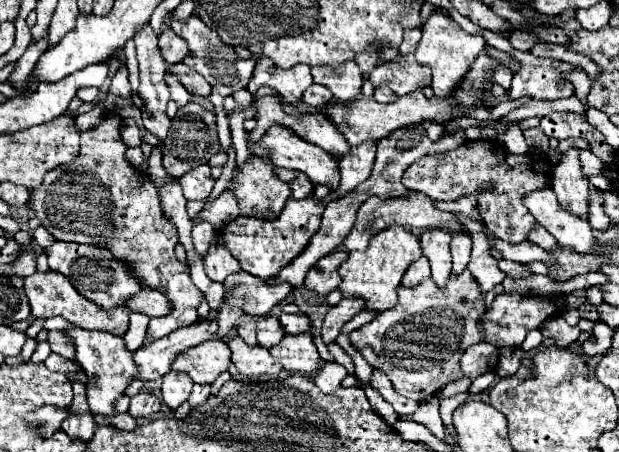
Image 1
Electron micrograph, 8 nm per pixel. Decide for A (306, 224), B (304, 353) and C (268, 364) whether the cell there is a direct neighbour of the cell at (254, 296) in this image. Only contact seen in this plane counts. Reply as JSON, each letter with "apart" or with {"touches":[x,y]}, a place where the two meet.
{"A":{"touches":[254,275]},"B":"apart","C":"apart"}

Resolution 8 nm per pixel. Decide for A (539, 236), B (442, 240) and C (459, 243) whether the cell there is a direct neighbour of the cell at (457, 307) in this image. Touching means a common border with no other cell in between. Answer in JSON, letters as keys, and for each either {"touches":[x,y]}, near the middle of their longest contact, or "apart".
{"A":"apart","B":{"touches":[438,285]},"C":{"touches":[460,273]}}

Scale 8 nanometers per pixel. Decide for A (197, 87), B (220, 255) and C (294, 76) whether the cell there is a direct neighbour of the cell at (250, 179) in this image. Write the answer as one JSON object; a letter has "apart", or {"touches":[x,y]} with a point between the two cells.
{"A":"apart","B":"apart","C":"apart"}

